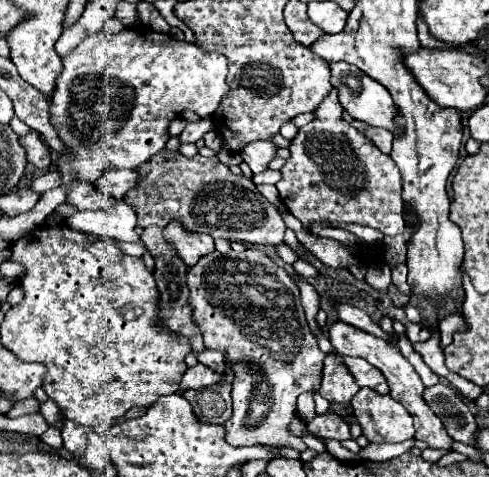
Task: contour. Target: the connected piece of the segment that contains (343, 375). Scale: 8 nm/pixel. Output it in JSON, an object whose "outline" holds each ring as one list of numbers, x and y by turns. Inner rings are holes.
{"outline":[[337,354,327,356,319,394,331,404,341,404,347,408,351,406,351,398,357,392,359,392,359,386,355,384,355,378,349,374,349,370,343,366,343,358]]}

